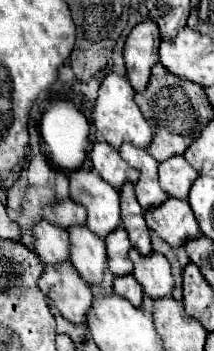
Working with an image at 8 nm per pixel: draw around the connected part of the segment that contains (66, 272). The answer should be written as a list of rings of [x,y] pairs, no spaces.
[[[70,262],[64,266],[48,266],[40,276],[40,290],[52,306],[72,324],[86,324],[92,306],[92,290],[82,282]]]

